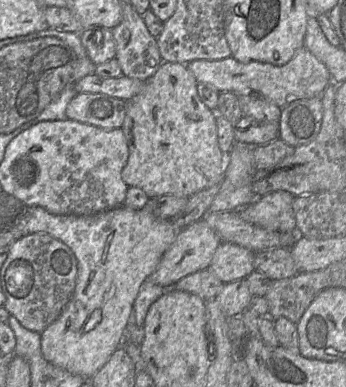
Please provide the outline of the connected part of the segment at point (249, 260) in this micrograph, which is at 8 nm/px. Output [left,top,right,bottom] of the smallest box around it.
[208,242,255,284]

